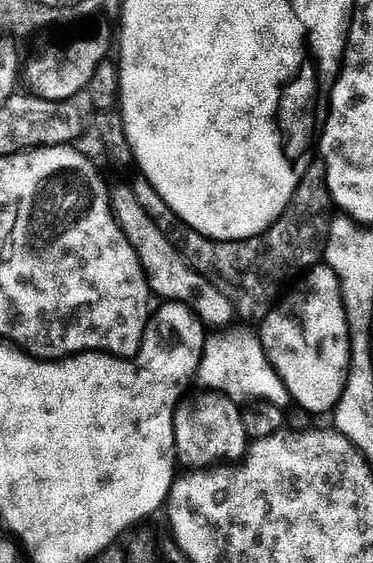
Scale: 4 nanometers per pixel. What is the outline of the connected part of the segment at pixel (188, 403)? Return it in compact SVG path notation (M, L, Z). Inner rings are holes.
M199 392L193 397L185 396L174 411L176 459L184 467L206 467L215 459L235 458L243 452L246 445L241 406L225 393Z

